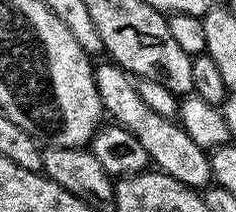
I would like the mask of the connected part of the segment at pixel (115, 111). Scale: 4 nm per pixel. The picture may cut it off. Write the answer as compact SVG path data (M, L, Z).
M105 60L98 62L94 67L94 79L96 80L96 92L100 92L102 109L107 115L110 114L117 125L122 126L140 144L144 144L144 152L148 152L151 163L163 174L180 180L184 185L191 188L205 188L211 185L210 176L210 155L202 149L188 132L174 118L160 116L160 112L152 112L144 100L140 100L135 79L127 74L117 62Z

